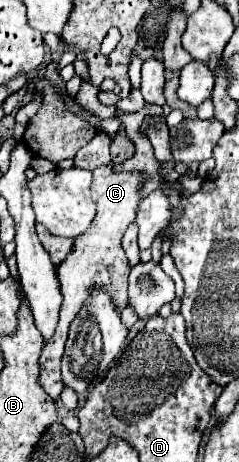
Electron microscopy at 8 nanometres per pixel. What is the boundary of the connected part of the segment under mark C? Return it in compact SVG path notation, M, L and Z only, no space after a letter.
M101 165L93 171L93 183L91 183L91 195L97 205L97 215L87 229L87 233L79 235L75 239L73 253L67 255L67 259L57 267L57 277L61 281L61 293L63 293L63 307L59 313L59 325L49 343L45 343L39 365L41 365L41 383L43 389L53 397L59 399L61 391L65 389L61 373L59 373L59 361L63 355L63 347L67 341L69 325L79 313L85 299L91 295L93 289L105 289L117 303L117 309L123 311L127 307L127 277L131 271L131 265L125 257L125 251L121 247L121 239L125 229L135 221L137 209L139 209L139 187L145 183L143 173L131 173L131 171L113 171L111 165Z

